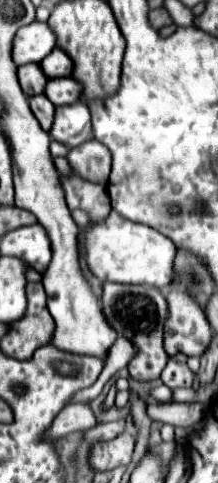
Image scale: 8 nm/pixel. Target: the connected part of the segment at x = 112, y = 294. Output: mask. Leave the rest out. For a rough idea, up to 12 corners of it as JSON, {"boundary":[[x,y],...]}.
{"boundary":[[103,283],[111,327],[139,343],[127,366],[159,377],[167,301],[155,287]]}

